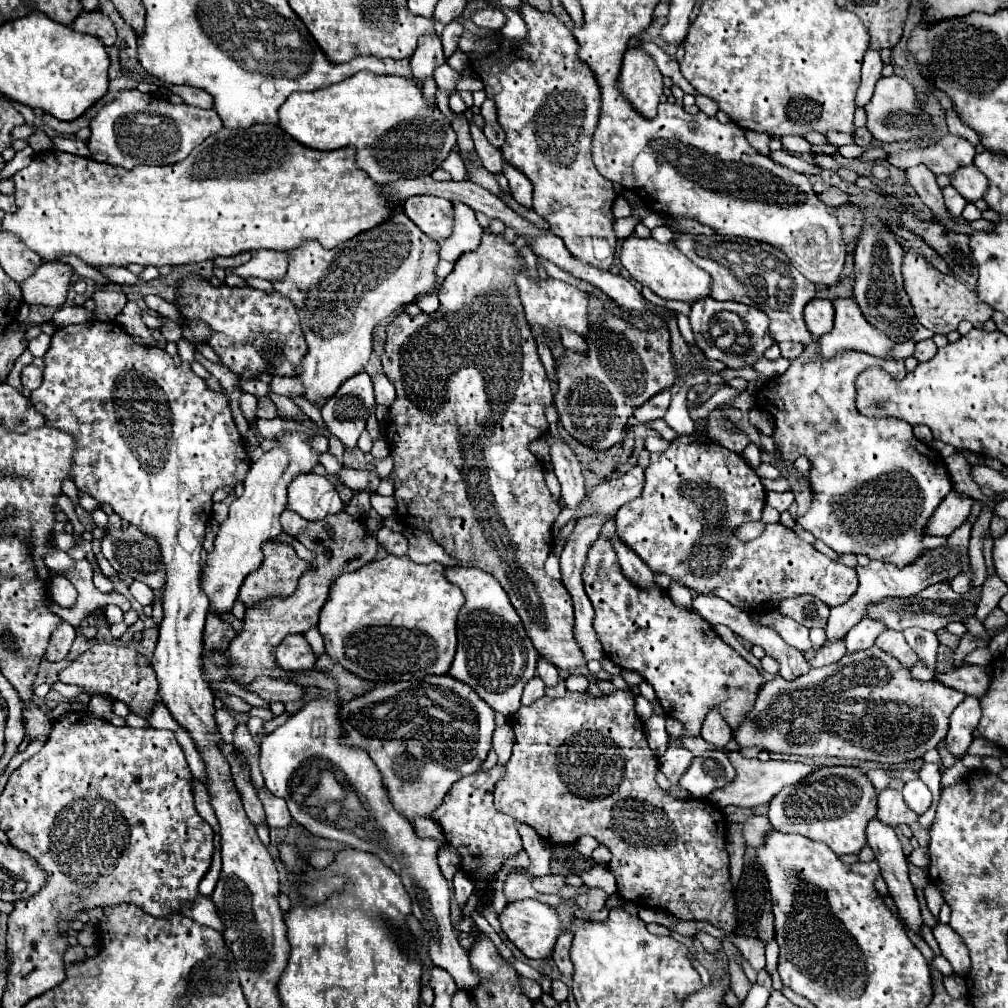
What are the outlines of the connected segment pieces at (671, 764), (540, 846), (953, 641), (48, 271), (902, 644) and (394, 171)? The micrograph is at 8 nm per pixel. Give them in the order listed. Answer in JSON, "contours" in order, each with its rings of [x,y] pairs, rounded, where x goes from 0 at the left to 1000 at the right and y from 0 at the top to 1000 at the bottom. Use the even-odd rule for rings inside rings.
{"contours":[[[[671,734],[664,736],[659,750],[655,752],[655,764],[667,776],[663,788],[667,788],[671,792],[685,792],[685,788],[679,786],[673,780],[673,774],[675,774],[677,766],[685,760],[685,754],[687,754],[687,747],[684,744],[675,739]]],[[[514,817],[514,827],[518,831],[518,839],[526,851],[526,857],[514,865],[524,869],[538,869],[546,865],[546,851],[548,851],[548,839],[540,837],[540,833],[522,817]]],[[[938,623],[931,625],[931,627],[929,627],[929,631],[931,631],[931,637],[933,637],[935,641],[938,641],[938,643],[948,643],[948,641],[950,641],[950,637],[952,637],[952,633],[950,633],[950,631],[946,631],[946,629],[942,629]]],[[[42,262],[34,274],[20,282],[24,300],[62,304],[71,280],[73,266],[69,262]]],[[[879,625],[869,633],[869,641],[881,649],[885,649],[887,653],[891,653],[899,663],[905,663],[907,657],[911,655],[909,647],[901,641],[901,637],[897,635],[895,627],[889,625]]],[[[355,71],[335,83],[329,83],[312,91],[294,91],[278,107],[278,125],[298,143],[313,149],[335,149],[343,145],[353,147],[353,163],[359,167],[371,181],[385,183],[399,177],[425,175],[444,157],[446,149],[452,143],[452,131],[446,125],[446,119],[435,109],[433,101],[425,101],[419,95],[419,85],[413,79],[395,75],[395,73],[373,73],[373,71]]]]}

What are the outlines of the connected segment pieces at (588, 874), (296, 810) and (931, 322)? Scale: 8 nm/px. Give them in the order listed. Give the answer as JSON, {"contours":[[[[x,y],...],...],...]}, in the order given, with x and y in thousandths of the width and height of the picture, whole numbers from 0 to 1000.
{"contours":[[[[589,859],[585,863],[577,863],[577,865],[571,865],[571,867],[577,871],[577,875],[581,879],[597,881],[605,889],[611,887],[611,871],[609,871],[609,867],[601,859]]],[[[325,694],[306,696],[296,708],[288,710],[284,718],[274,722],[258,740],[258,764],[264,782],[272,790],[284,794],[288,810],[298,819],[302,819],[308,827],[325,833],[335,833],[359,845],[367,845],[375,853],[379,853],[391,867],[397,869],[409,893],[409,907],[417,913],[417,917],[427,929],[425,946],[431,958],[440,960],[450,970],[452,980],[466,986],[470,980],[474,980],[476,970],[466,958],[464,942],[454,937],[452,925],[446,917],[446,877],[438,869],[433,855],[433,845],[437,837],[440,837],[440,833],[419,833],[417,829],[413,829],[409,817],[391,802],[391,798],[387,798],[387,790],[383,790],[383,780],[379,778],[379,770],[373,758],[369,756],[369,752],[357,742],[339,740],[337,734],[339,734],[339,720],[335,712],[335,698]]],[[[909,250],[897,252],[895,272],[897,272],[897,286],[901,290],[905,304],[907,304],[909,315],[913,317],[913,321],[917,325],[921,325],[929,331],[946,329],[954,317],[960,317],[966,323],[974,323],[986,312],[986,308],[980,302],[976,302],[966,288],[962,288],[958,282],[950,280],[946,274],[931,270]]]]}

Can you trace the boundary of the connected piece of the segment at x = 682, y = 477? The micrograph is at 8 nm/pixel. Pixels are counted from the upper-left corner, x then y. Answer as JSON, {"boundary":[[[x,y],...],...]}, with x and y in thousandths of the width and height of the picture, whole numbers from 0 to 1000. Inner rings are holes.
{"boundary":[[[685,431],[673,433],[665,438],[661,448],[647,450],[645,456],[637,490],[621,498],[611,510],[611,530],[645,562],[647,567],[663,569],[667,575],[673,575],[690,587],[708,587],[726,601],[748,609],[764,607],[774,595],[796,589],[810,591],[821,601],[837,599],[847,591],[851,583],[849,565],[813,550],[806,540],[794,536],[784,524],[776,520],[760,520],[758,528],[744,538],[736,538],[728,532],[728,524],[734,520],[756,516],[760,496],[760,486],[754,474],[734,450],[714,442],[702,433]]]}

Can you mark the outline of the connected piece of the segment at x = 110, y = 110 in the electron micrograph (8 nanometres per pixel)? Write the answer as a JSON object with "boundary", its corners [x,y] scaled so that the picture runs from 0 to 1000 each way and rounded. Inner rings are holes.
{"boundary":[[[123,89],[115,99],[105,103],[89,121],[91,137],[87,147],[95,161],[105,161],[131,169],[141,163],[165,165],[183,159],[196,143],[220,127],[212,109],[200,109],[187,103],[171,103],[153,93]]]}

